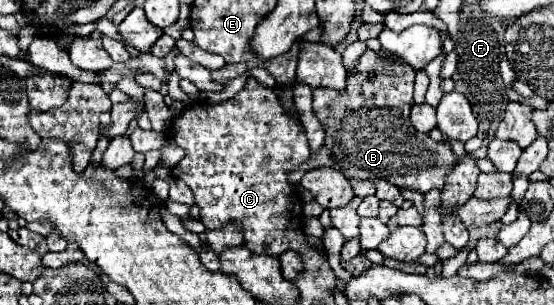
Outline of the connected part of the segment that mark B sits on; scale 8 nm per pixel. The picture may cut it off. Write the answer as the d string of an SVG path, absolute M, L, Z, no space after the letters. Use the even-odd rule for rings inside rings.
M367 50L359 58L357 70L357 74L349 74L345 94L313 90L313 112L325 126L325 146L333 152L337 168L347 176L361 180L383 178L421 194L441 190L445 176L457 164L457 156L447 142L431 140L429 134L413 130L409 122L415 70L411 66L393 64L373 50ZM385 66L389 66L389 74L385 74ZM371 70L375 70L375 78L367 80Z

